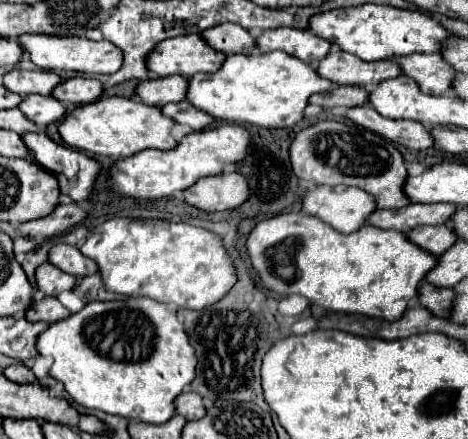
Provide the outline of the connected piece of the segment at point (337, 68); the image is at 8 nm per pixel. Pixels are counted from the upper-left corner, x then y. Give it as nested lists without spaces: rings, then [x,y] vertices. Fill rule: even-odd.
[[[332,46],[332,50],[320,60],[318,74],[330,80],[332,84],[352,84],[352,86],[370,86],[372,88],[386,80],[396,78],[400,68],[394,60],[384,62],[364,62],[340,48]]]

